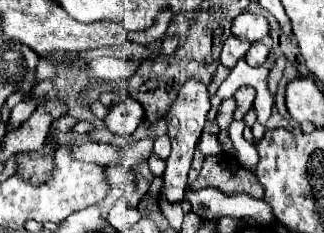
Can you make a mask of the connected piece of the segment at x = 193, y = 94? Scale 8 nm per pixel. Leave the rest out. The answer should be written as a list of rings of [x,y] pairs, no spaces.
[[[188,78],[180,90],[178,90],[178,98],[174,100],[174,104],[170,106],[170,110],[164,116],[164,122],[168,126],[168,136],[172,140],[172,154],[166,160],[166,172],[164,172],[164,184],[160,190],[160,198],[168,200],[168,202],[182,202],[184,198],[184,190],[188,184],[188,170],[190,170],[190,162],[196,150],[196,142],[204,130],[206,124],[206,114],[210,110],[210,94],[208,94],[208,84],[200,82],[198,78]]]

